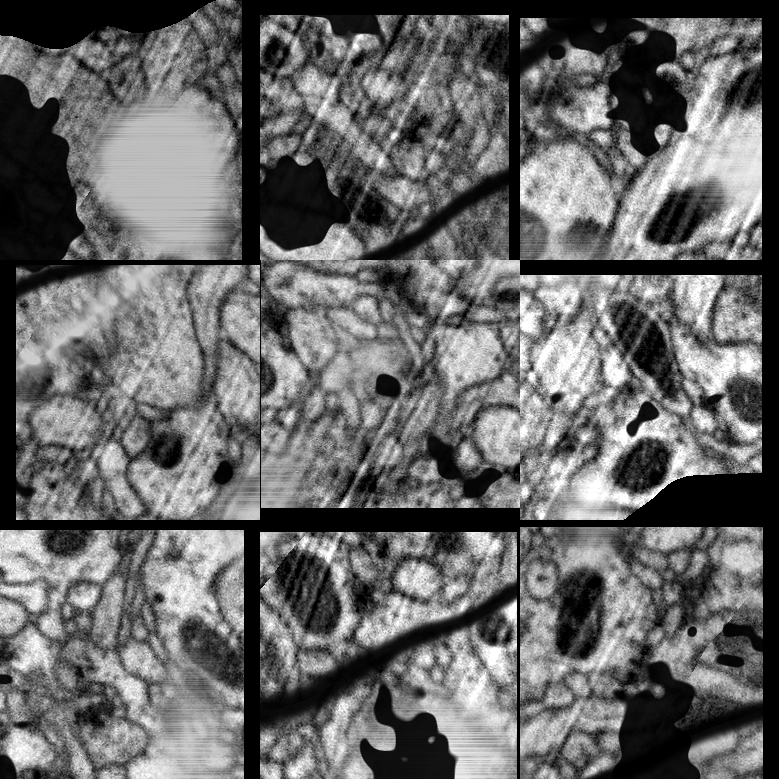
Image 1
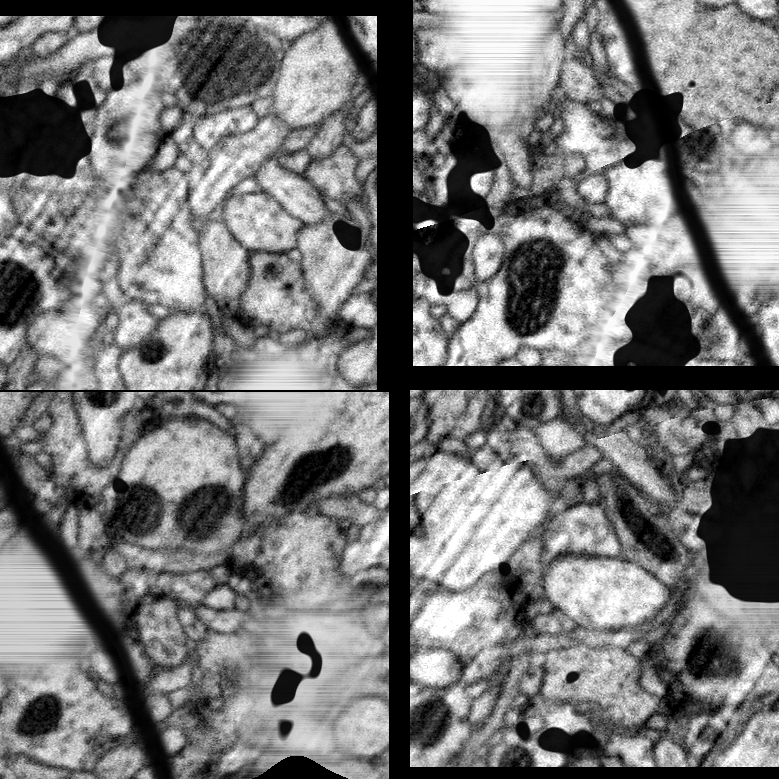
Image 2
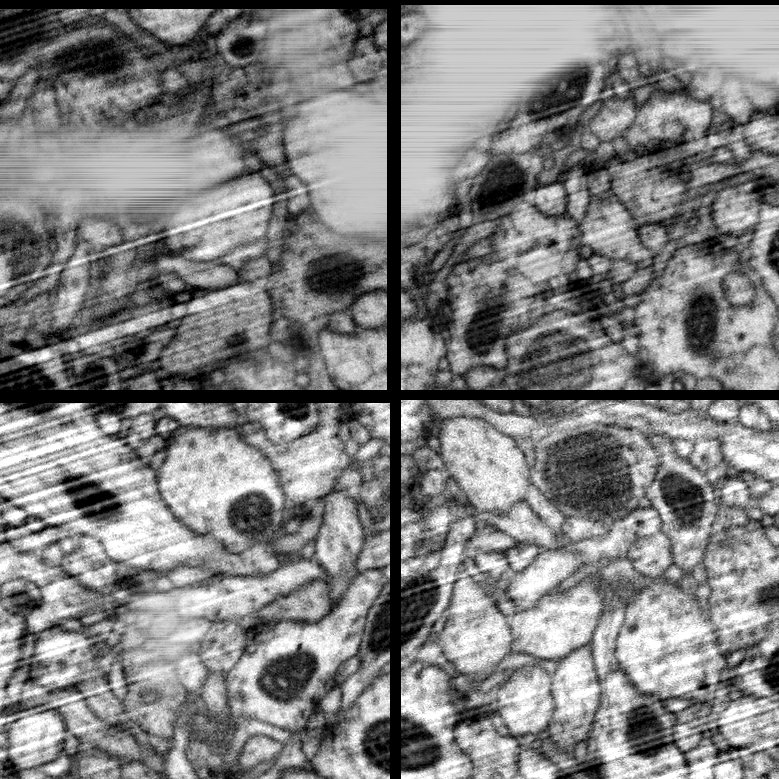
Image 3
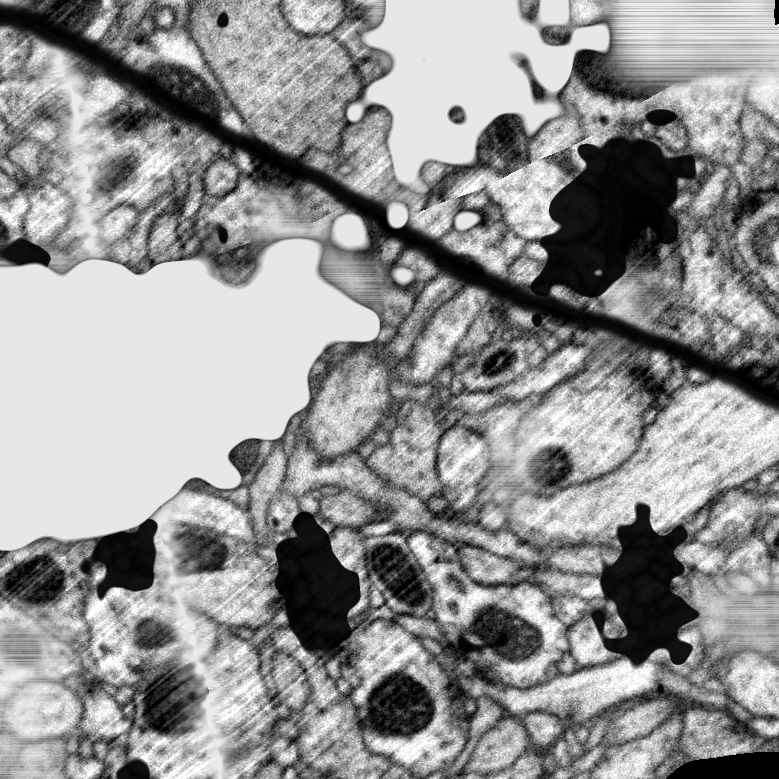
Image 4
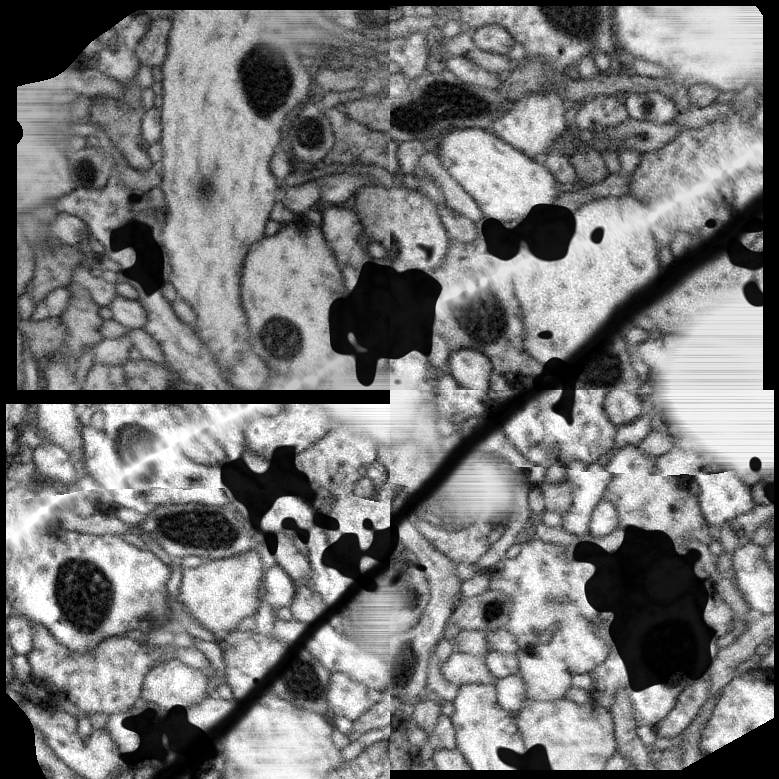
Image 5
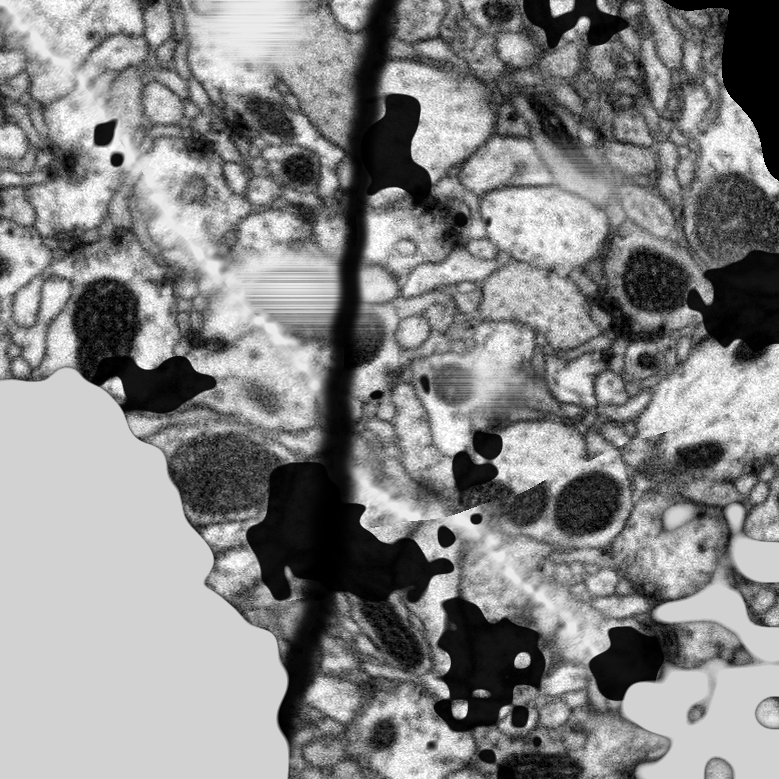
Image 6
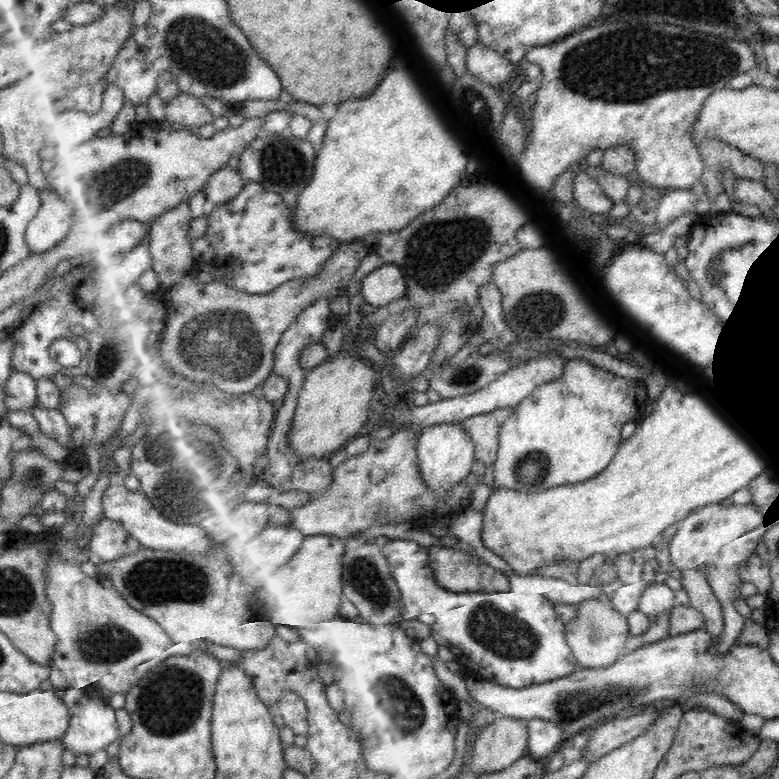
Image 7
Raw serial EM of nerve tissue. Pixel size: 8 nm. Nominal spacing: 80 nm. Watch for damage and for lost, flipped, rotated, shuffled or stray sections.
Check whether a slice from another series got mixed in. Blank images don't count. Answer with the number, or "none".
none

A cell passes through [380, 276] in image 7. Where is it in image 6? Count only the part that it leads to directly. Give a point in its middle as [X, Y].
[370, 285]

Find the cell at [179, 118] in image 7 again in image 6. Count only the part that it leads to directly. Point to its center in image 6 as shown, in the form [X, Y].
[161, 105]

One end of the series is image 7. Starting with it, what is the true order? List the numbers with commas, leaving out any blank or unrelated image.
7, 4, 5, 3, 1, 2, 6

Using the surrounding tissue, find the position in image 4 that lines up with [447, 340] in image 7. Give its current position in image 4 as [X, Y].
[470, 326]

